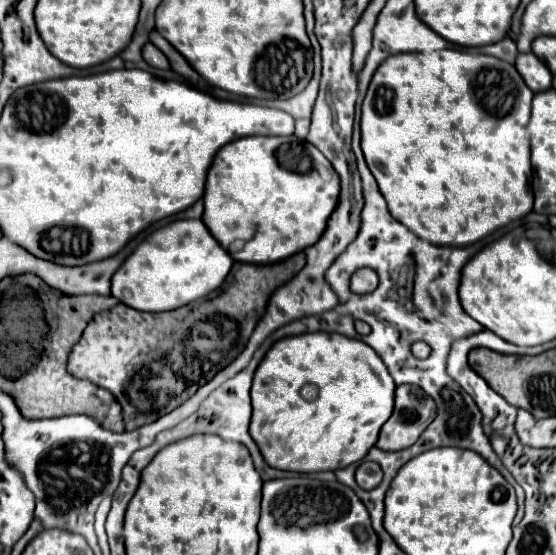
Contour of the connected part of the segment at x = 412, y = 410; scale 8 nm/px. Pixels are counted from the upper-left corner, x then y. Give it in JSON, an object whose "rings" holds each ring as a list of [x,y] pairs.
{"rings":[[[397,386],[395,390],[395,410],[391,418],[383,424],[377,448],[385,452],[395,452],[413,446],[421,432],[433,422],[435,404],[417,386]]]}

